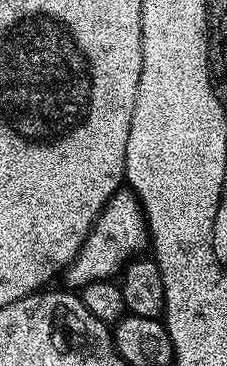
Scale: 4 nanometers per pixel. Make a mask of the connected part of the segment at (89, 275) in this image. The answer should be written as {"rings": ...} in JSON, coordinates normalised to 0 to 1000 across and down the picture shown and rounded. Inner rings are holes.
{"rings":[[[564,516],[511,522],[489,538],[489,549],[445,574],[445,590],[427,596],[405,628],[392,631],[383,658],[357,672],[339,708],[282,743],[278,762],[308,773],[291,773],[308,787],[352,790],[436,762],[511,754],[559,702],[617,689],[604,683],[634,664],[643,672],[648,612],[639,579],[626,577],[604,536]]]}

